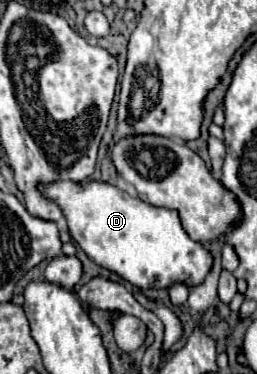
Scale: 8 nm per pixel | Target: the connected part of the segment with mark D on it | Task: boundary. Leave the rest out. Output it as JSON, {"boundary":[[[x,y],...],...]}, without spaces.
{"boundary":[[[55,181],[51,185],[39,185],[45,197],[51,197],[63,209],[67,217],[71,237],[79,243],[79,247],[101,267],[117,273],[121,279],[129,281],[137,289],[167,289],[177,283],[185,283],[187,287],[197,287],[205,281],[213,267],[213,255],[207,247],[193,241],[185,229],[181,227],[179,213],[165,207],[155,207],[151,203],[141,201],[139,197],[131,197],[129,193],[117,189],[115,185],[101,181],[87,181],[83,185],[71,181]]]}

